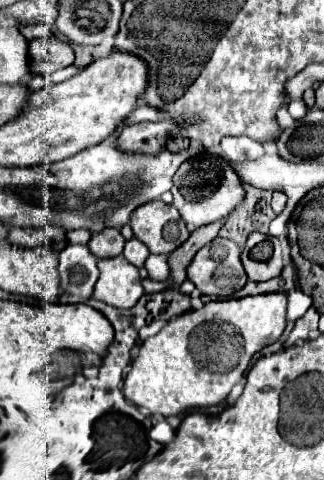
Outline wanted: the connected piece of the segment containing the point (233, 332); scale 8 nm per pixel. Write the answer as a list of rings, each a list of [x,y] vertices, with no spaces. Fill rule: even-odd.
[[[285,292],[207,302],[199,310],[189,310],[169,320],[155,336],[143,342],[139,356],[131,362],[125,376],[123,394],[133,404],[147,408],[149,414],[165,418],[179,416],[193,408],[217,406],[227,400],[235,384],[245,380],[249,360],[263,346],[277,342],[285,326]]]

